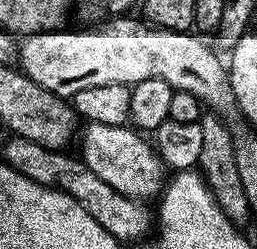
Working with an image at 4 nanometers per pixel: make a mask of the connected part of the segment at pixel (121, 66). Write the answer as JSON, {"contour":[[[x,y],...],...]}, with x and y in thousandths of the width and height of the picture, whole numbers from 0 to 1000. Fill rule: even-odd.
{"contour":[[[514,64],[440,68],[440,88],[393,120],[237,112],[105,141],[78,201],[70,185],[74,277],[183,369],[253,402],[319,369],[319,353],[370,353],[377,337],[518,349],[553,321],[611,313],[646,321],[673,361],[739,369],[821,454],[875,482],[922,470],[875,237],[856,237],[860,221],[821,181],[809,189],[774,133],[580,112],[498,68]]]}

